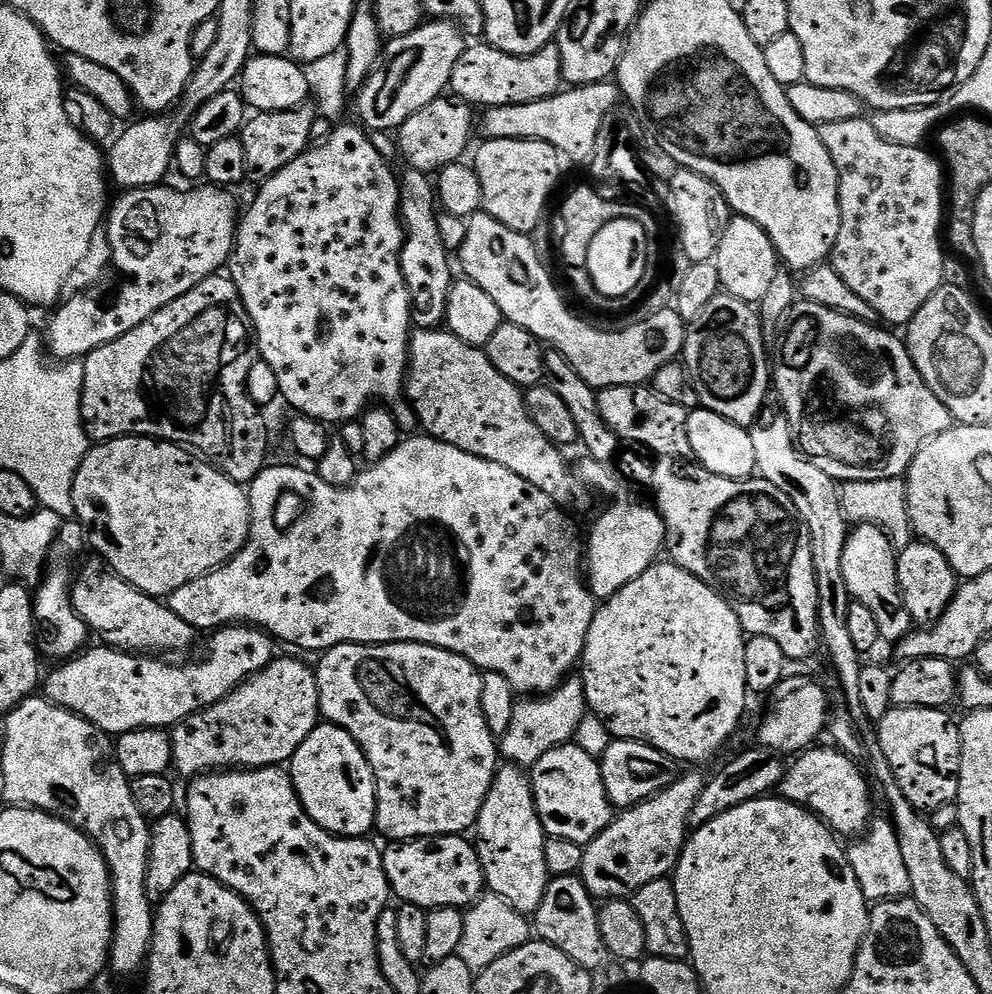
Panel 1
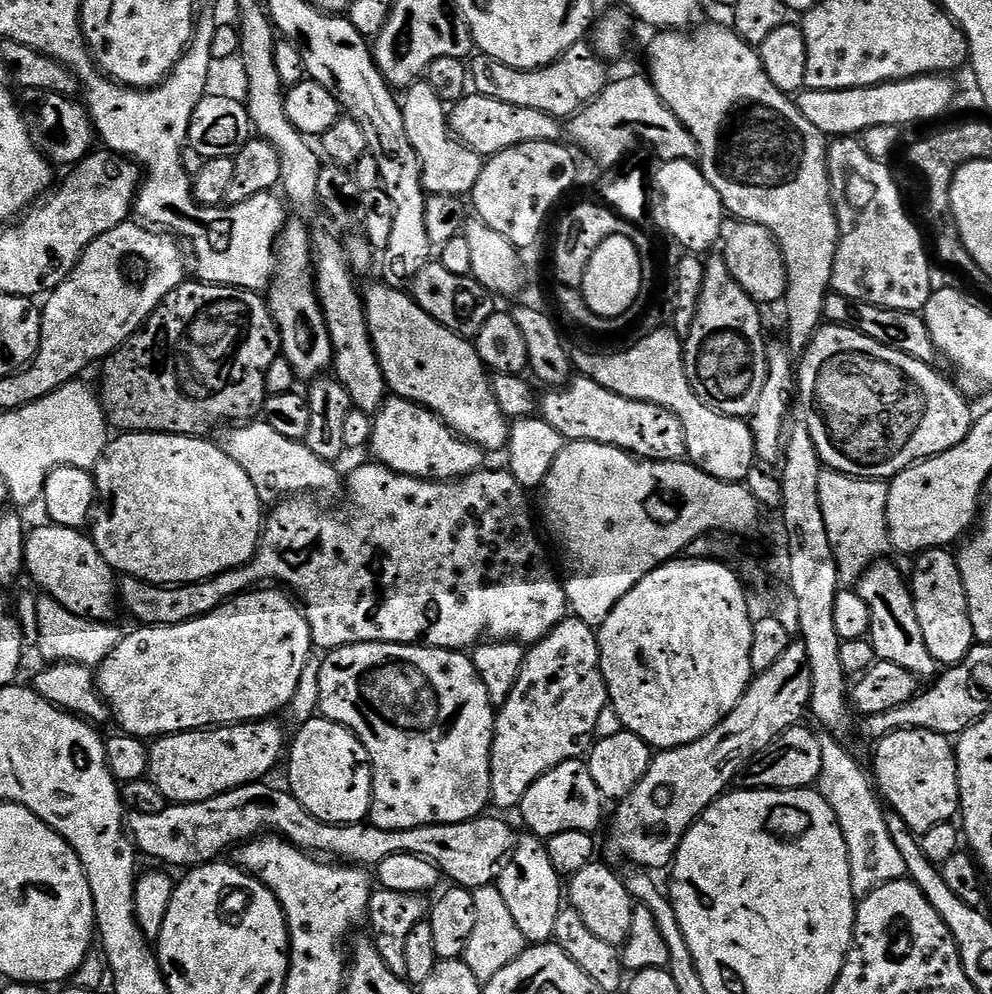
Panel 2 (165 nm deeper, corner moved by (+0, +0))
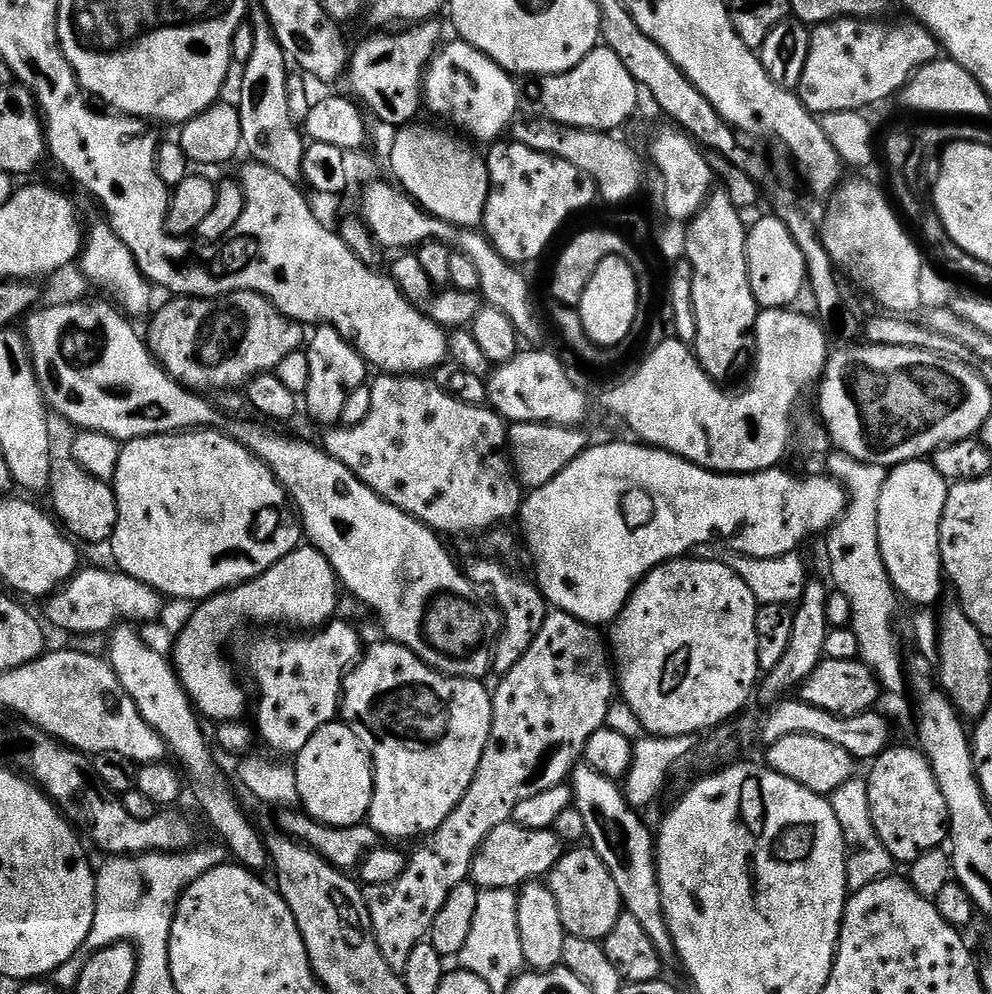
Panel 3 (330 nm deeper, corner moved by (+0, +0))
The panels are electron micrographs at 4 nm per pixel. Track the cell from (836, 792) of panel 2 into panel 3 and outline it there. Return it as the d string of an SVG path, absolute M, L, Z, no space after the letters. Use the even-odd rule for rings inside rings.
M853 778L832 792L831 797L834 818L838 818L838 826L842 826L842 838L848 851L846 858L846 878L852 892L860 892L866 886L893 875L894 861L890 850L878 838L878 830L874 826L874 818L870 814L870 794L868 782L864 778Z

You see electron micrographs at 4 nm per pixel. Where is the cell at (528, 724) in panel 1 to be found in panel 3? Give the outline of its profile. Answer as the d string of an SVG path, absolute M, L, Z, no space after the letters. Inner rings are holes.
M549 611L546 622L542 622L542 630L538 630L538 638L530 642L530 650L518 658L518 666L514 666L514 670L499 677L500 685L492 692L490 738L482 754L482 762L478 762L474 782L470 782L470 790L466 790L462 802L458 802L450 818L446 818L446 822L442 822L442 826L438 826L438 830L421 843L425 844L408 856L408 865L398 879L389 884L370 884L363 889L374 938L390 970L403 974L414 946L429 939L434 918L438 918L438 910L446 906L450 890L471 877L476 851L490 830L509 823L514 810L526 802L526 798L534 798L534 794L542 794L542 790L565 783L574 765L583 757L586 742L590 742L593 734L604 727L606 710L610 710L614 699L614 668L610 663L609 645L605 637L604 640L600 637L600 632L599 627L570 614Z

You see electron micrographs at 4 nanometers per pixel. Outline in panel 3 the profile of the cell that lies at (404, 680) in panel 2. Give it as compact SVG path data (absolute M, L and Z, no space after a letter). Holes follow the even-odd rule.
M383 642L384 644L367 645L362 659L345 675L344 691L340 702L339 715L343 723L350 725L354 734L367 746L368 751L372 754L372 801L370 810L366 817L367 823L371 824L375 832L388 842L400 842L396 840L412 840L415 836L419 838L427 837L429 834L436 832L446 818L462 802L466 790L470 790L470 782L474 782L474 774L478 770L478 762L482 762L482 754L488 745L490 730L492 729L492 692L484 689L485 686L478 680L467 680L457 676L444 676L440 672L435 672L429 664L423 664L418 657L411 652L406 646Z

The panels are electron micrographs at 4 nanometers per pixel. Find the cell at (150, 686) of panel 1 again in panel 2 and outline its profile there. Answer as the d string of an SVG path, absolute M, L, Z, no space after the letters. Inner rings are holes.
M264 586L244 592L210 614L181 624L136 626L132 633L122 636L120 644L95 669L94 675L96 689L107 704L111 719L120 723L121 733L159 738L175 732L198 732L213 726L275 717L275 712L287 709L294 698L302 670L313 655L305 609L287 591Z

